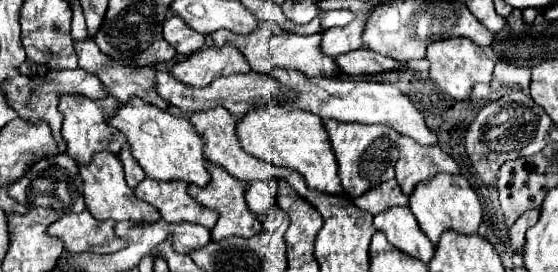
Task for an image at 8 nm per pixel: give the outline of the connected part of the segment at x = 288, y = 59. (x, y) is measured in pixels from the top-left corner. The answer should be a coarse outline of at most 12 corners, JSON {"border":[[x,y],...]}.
{"border":[[259,22],[251,34],[211,34],[215,48],[235,44],[251,70],[291,68],[335,76],[321,34],[297,36]]}

